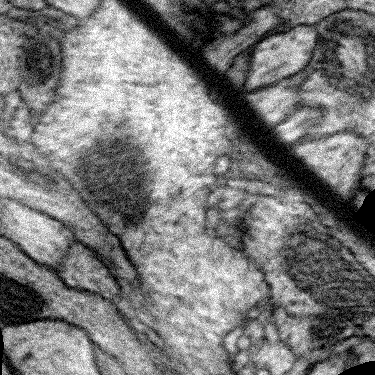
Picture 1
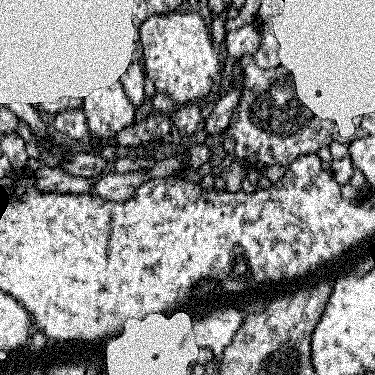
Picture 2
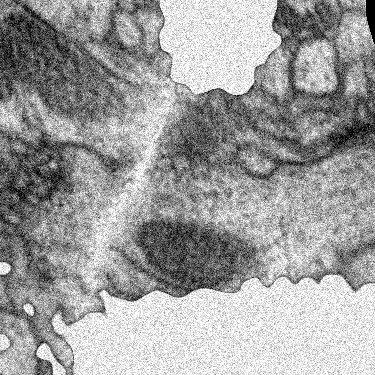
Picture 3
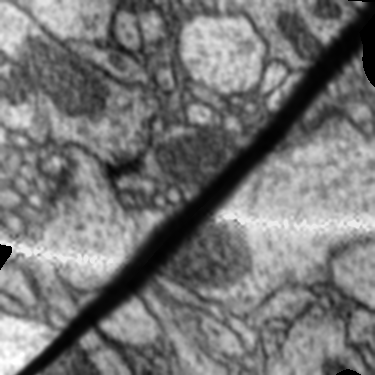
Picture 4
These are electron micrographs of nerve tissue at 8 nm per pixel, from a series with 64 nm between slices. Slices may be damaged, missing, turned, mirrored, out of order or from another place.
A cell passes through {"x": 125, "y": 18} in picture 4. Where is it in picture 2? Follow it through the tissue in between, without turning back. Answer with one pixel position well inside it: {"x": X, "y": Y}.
{"x": 246, "y": 40}

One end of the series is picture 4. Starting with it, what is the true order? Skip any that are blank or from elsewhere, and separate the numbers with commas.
4, 3, 1, 2

